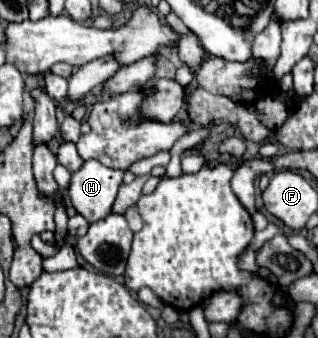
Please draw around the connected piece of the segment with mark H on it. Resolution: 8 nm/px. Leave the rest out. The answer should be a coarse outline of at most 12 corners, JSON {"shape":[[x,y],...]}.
{"shape":[[87,160],[67,192],[87,222],[111,212],[123,170]]}

